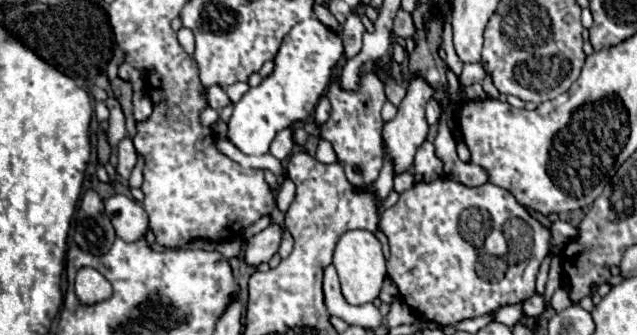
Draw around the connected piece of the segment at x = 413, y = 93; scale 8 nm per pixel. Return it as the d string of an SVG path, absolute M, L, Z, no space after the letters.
M414 78L408 86L408 94L406 98L402 100L400 108L398 108L398 114L394 120L386 122L384 128L382 128L382 138L384 138L384 150L386 150L386 158L394 164L394 176L402 174L402 172L408 172L412 168L412 162L414 162L414 154L418 150L418 146L426 140L426 134L428 134L428 122L426 122L426 116L424 116L424 108L426 108L426 102L432 98L432 88L422 80L422 78Z

